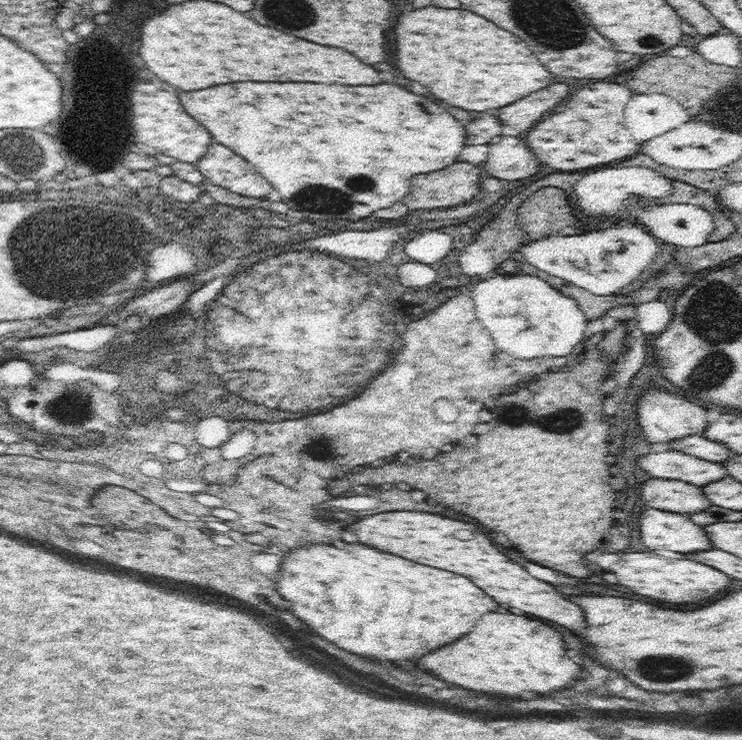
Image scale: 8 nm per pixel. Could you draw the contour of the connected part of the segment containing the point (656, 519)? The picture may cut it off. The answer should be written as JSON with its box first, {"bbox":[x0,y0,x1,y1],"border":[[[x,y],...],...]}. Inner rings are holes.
{"bbox":[640,508,710,554],"border":[[[647,508],[640,513],[641,540],[650,551],[681,554],[710,550],[704,530],[682,514]]]}

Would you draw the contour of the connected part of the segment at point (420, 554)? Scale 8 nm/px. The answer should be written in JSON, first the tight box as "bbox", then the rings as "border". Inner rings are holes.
{"bbox":[342,510,584,636],"border":[[[394,510],[388,514],[362,514],[353,523],[345,524],[342,528],[354,530],[360,544],[372,546],[380,552],[388,552],[416,564],[432,566],[438,570],[448,570],[454,574],[462,574],[470,578],[476,586],[480,586],[488,596],[492,596],[498,604],[508,604],[512,608],[522,610],[524,614],[532,614],[540,620],[564,626],[572,630],[576,636],[584,632],[584,614],[576,604],[570,604],[562,594],[558,594],[550,584],[536,584],[536,580],[522,570],[518,564],[506,562],[504,554],[490,546],[488,538],[474,524],[464,524],[458,520],[442,518],[438,514],[426,512],[404,512]]]}

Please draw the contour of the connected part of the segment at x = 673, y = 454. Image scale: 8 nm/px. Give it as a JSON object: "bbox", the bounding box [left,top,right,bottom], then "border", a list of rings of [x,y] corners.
{"bbox":[638,450,726,486],"border":[[[654,450],[660,454],[646,454],[638,458],[638,466],[654,476],[666,480],[682,480],[692,486],[704,486],[712,480],[724,478],[726,472],[716,462],[706,462],[676,450]]]}

